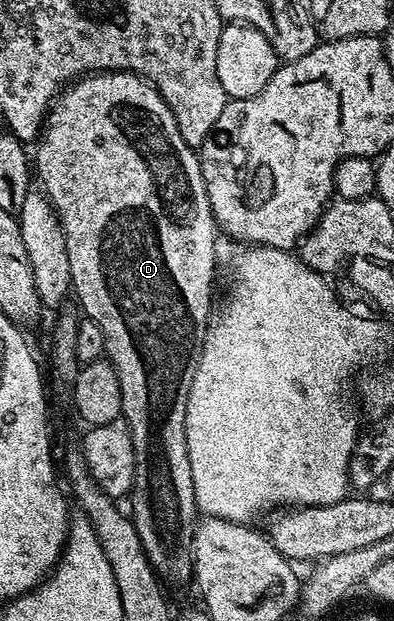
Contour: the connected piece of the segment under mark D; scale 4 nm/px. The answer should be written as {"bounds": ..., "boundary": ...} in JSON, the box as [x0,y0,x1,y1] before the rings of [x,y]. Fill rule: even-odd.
{"bounds":[32,72,216,585],"boundary":[[[96,72],[87,74],[63,87],[50,106],[40,133],[40,139],[32,152],[32,168],[41,191],[45,192],[54,212],[58,215],[58,224],[68,246],[68,266],[72,266],[72,292],[82,303],[81,311],[85,319],[96,322],[104,334],[104,356],[116,370],[116,378],[120,382],[120,398],[122,399],[121,419],[125,420],[134,451],[134,487],[128,497],[129,515],[136,526],[136,534],[140,534],[140,546],[144,546],[144,554],[154,567],[154,574],[163,585],[178,584],[182,576],[189,577],[194,567],[194,557],[190,544],[194,541],[196,527],[196,505],[194,487],[192,486],[192,466],[188,462],[188,442],[186,441],[186,407],[188,406],[188,390],[192,386],[192,378],[196,374],[198,354],[200,351],[200,328],[198,320],[202,320],[210,312],[210,295],[214,292],[214,232],[216,225],[214,215],[208,202],[208,194],[202,177],[202,162],[199,153],[180,138],[180,130],[176,126],[176,118],[172,110],[164,102],[164,98],[142,76],[135,72]]]}

